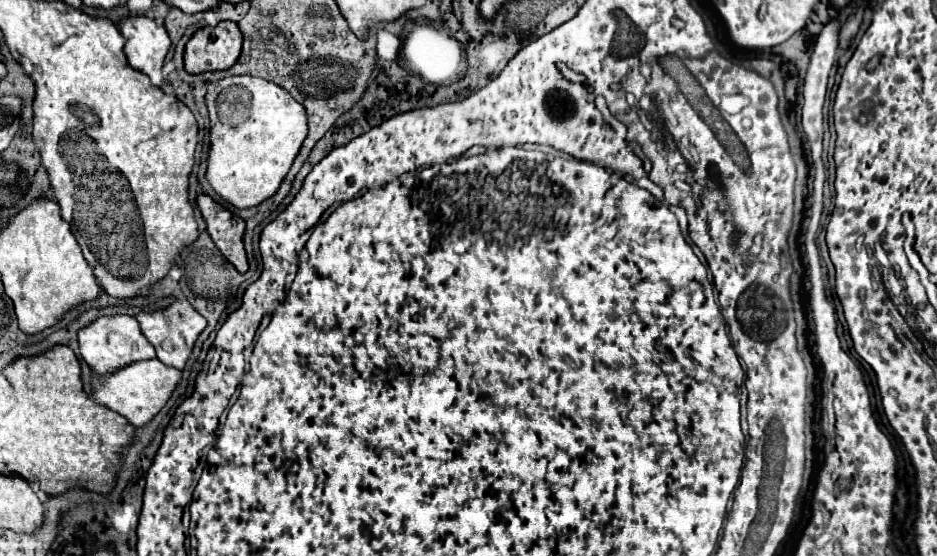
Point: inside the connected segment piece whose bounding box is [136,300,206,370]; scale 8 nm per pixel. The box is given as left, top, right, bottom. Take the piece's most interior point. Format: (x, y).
(173, 332)

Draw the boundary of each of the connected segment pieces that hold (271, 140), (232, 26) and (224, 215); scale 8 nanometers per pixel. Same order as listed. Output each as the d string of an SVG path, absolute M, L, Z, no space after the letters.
M230 76L220 82L216 92L206 96L206 106L210 114L210 156L206 178L214 192L234 208L252 208L274 196L308 134L306 112L302 104L298 104L290 92L276 86L274 82L252 76Z
M236 22L200 28L186 44L184 64L188 74L228 70L236 64L242 50L242 34Z
M200 194L198 196L198 208L206 220L206 228L210 238L214 240L216 248L222 252L222 256L234 264L234 268L244 274L248 270L248 260L244 252L244 220L240 216L234 216L220 204L216 204L210 196Z

